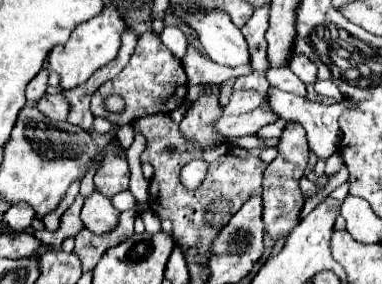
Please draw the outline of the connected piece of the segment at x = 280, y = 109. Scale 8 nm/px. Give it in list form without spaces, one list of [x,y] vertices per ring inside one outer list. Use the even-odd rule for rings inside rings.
[[[273,89],[271,91],[271,109],[285,121],[295,121],[299,125],[305,127],[307,141],[311,153],[315,153],[319,159],[329,159],[337,149],[339,149],[339,141],[341,141],[341,133],[339,133],[339,115],[345,109],[345,101],[343,103],[335,103],[335,105],[327,105],[327,103],[313,103],[305,97],[293,95],[293,93],[285,93],[281,89]]]

